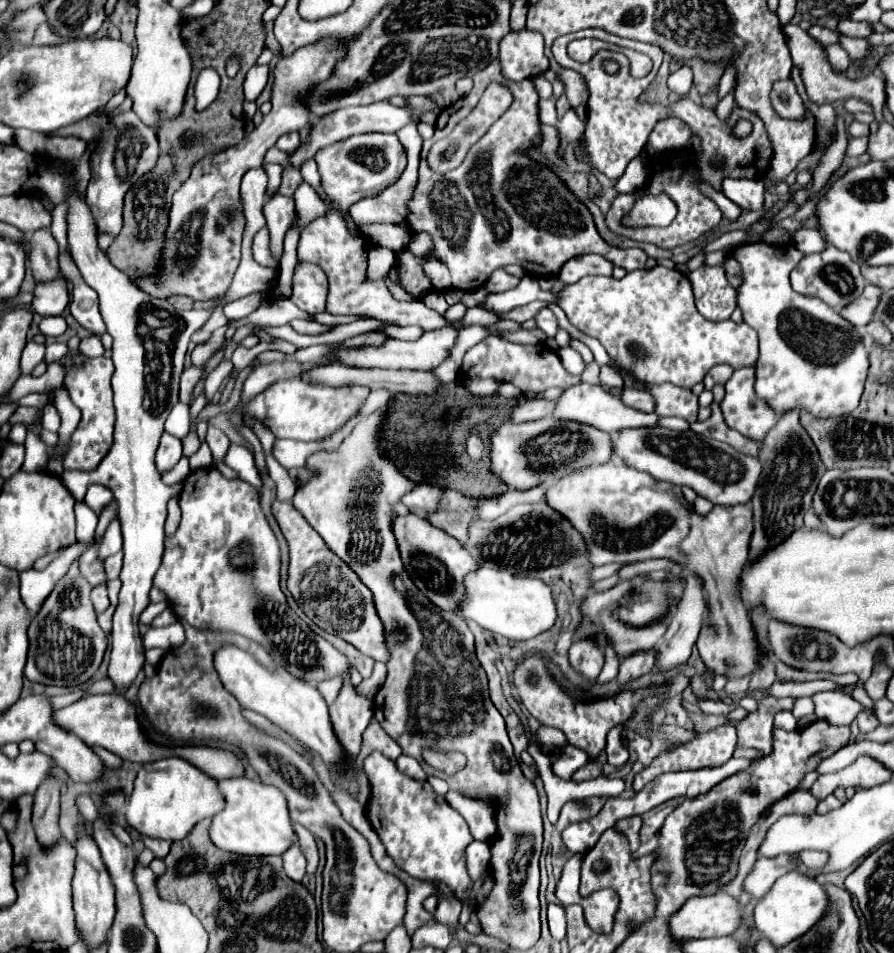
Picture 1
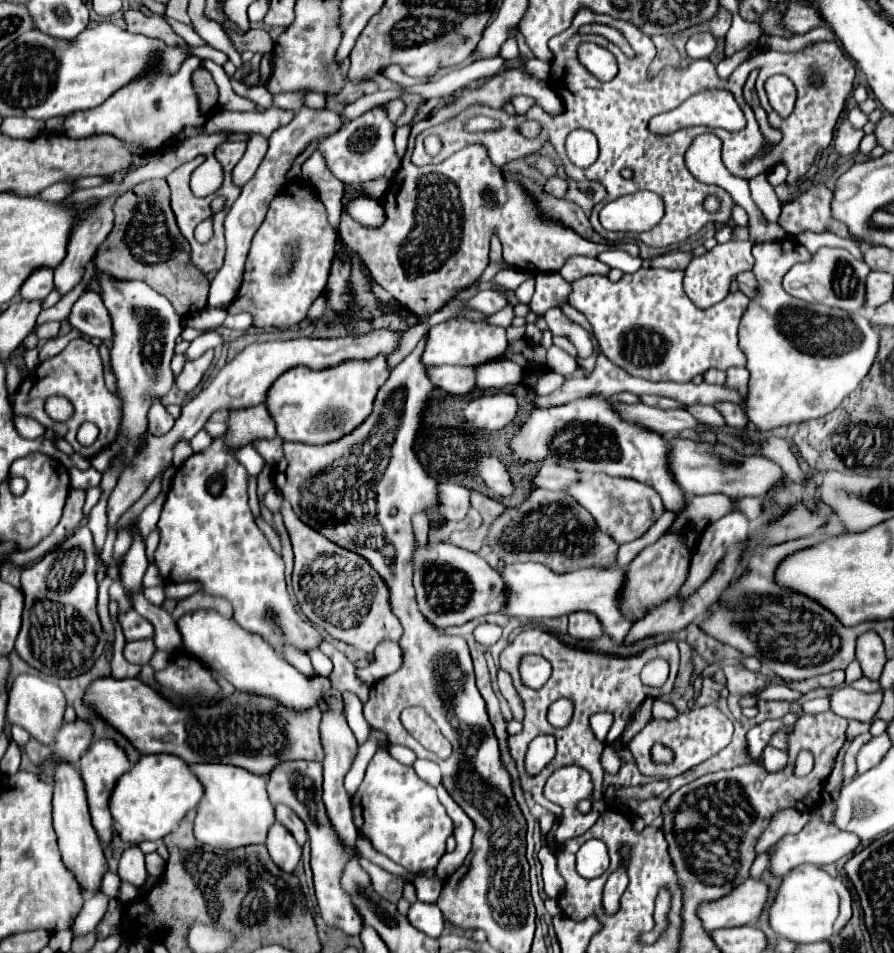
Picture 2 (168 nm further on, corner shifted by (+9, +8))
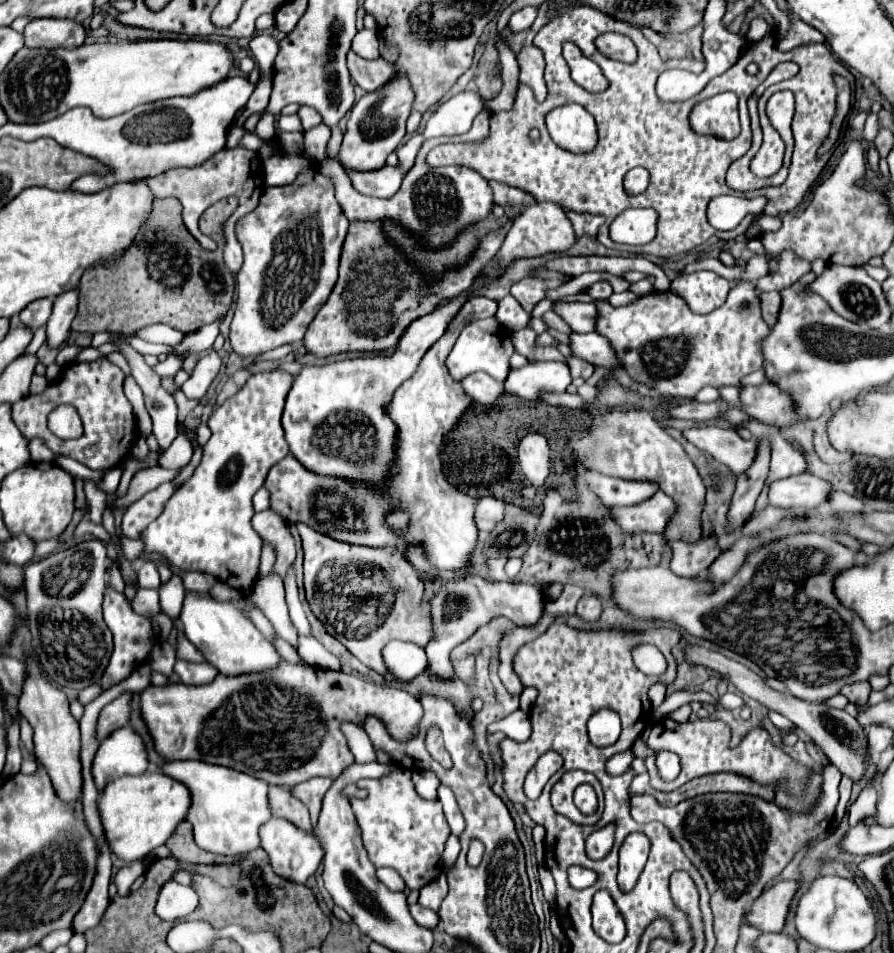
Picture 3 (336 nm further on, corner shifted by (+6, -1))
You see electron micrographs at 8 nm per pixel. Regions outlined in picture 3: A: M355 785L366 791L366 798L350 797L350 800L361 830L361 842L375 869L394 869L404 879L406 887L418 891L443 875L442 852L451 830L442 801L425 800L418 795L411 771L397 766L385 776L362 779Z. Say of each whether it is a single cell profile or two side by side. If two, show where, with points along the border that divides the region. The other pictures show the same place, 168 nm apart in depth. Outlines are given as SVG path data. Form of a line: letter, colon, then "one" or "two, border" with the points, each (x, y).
A: one

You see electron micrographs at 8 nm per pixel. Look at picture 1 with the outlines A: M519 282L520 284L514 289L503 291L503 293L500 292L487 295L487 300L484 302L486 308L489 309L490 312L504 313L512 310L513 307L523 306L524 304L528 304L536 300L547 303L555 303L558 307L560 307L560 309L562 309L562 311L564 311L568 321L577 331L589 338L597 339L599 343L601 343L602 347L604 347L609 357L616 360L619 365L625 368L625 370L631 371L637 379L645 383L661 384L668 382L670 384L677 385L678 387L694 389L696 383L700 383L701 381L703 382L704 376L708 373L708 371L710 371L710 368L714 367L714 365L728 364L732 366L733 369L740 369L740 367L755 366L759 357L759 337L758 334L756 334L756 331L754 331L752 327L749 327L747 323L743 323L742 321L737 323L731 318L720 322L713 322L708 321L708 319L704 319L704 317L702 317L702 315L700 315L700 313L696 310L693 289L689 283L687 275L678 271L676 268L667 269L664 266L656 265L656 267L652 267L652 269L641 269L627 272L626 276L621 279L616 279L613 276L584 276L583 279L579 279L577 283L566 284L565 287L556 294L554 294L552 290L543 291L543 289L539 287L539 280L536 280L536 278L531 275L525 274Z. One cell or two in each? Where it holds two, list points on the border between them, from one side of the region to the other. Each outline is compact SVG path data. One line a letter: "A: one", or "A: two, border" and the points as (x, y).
A: one

